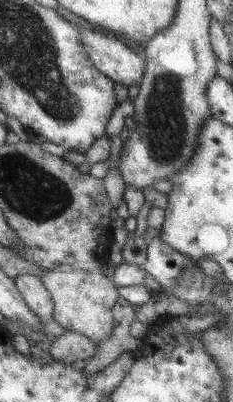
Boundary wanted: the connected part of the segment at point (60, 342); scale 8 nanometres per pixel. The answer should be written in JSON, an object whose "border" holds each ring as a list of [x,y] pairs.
{"border":[[[65,331],[50,344],[50,355],[54,361],[71,365],[78,359],[90,360],[97,351],[97,343],[75,331]]]}

